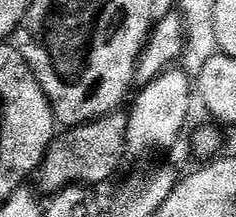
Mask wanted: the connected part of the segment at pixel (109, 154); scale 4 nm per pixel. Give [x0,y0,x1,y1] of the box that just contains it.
[37,110,127,194]

